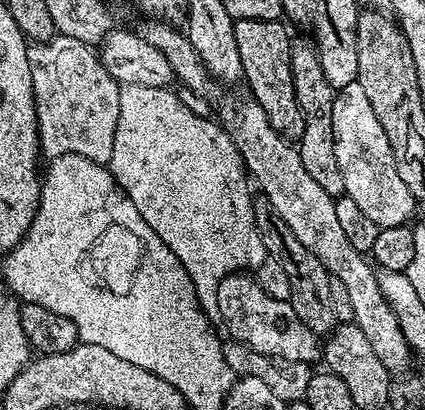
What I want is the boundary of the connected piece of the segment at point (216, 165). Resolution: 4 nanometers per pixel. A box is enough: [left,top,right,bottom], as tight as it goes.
[106,85,266,316]

